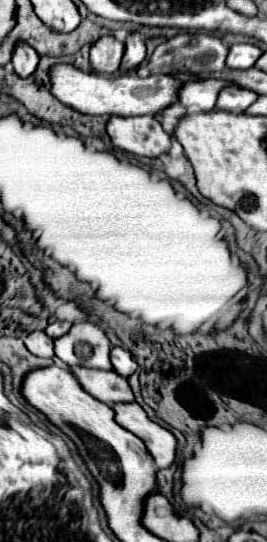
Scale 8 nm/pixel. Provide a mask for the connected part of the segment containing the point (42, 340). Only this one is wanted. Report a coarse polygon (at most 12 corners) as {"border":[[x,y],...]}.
{"border":[[34,331],[24,345],[36,357],[54,357],[54,339]]}

